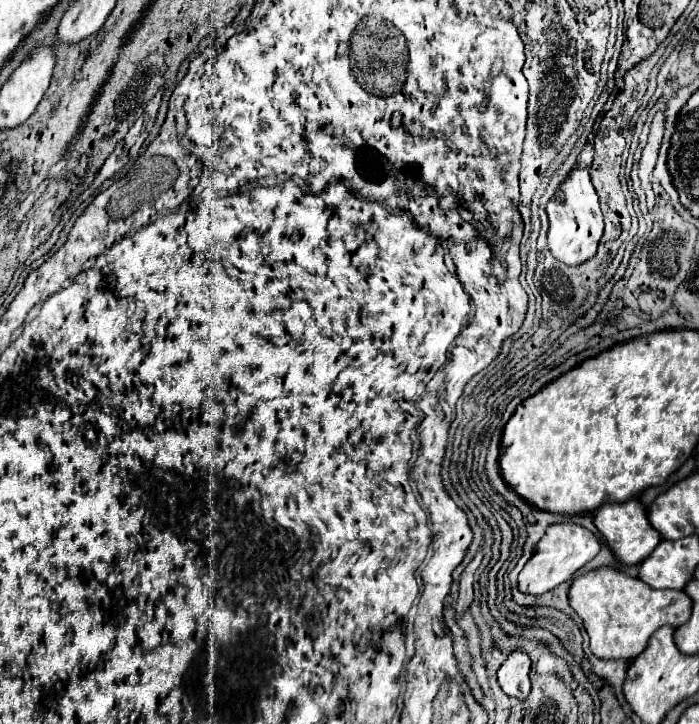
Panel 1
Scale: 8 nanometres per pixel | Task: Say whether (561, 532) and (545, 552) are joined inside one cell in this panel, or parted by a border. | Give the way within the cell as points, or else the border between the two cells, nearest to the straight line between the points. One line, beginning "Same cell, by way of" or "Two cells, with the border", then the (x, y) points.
Same cell, by way of (549, 540)

